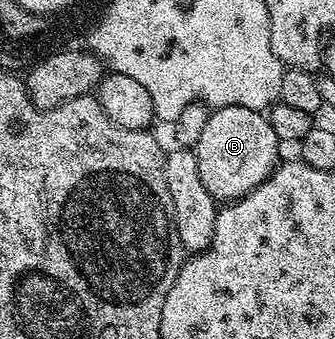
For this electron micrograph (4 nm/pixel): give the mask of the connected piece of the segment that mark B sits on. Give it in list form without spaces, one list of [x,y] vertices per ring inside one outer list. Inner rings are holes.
[[[247,107],[213,109],[195,146],[199,179],[203,179],[203,187],[211,191],[214,201],[237,201],[272,175],[279,164],[277,148],[277,136],[271,131],[271,123],[264,112]]]

